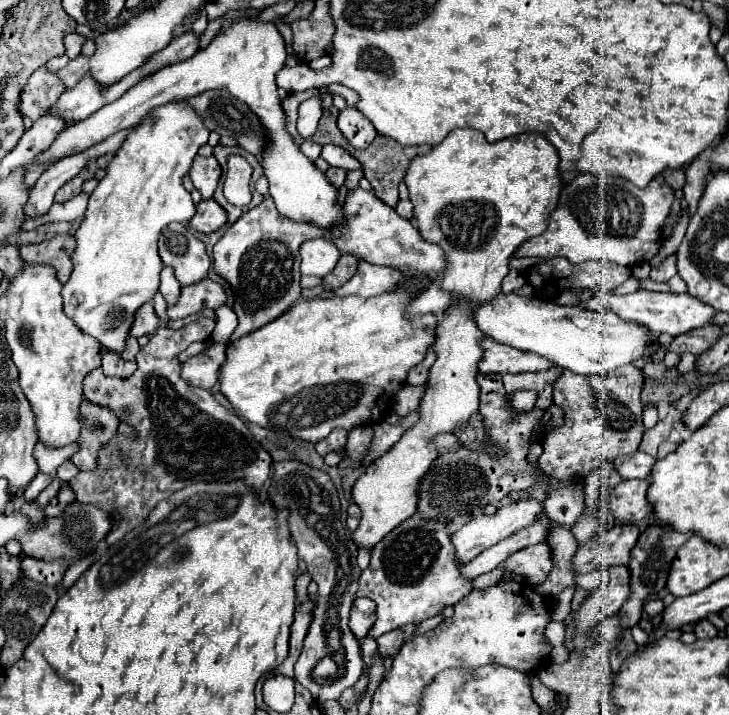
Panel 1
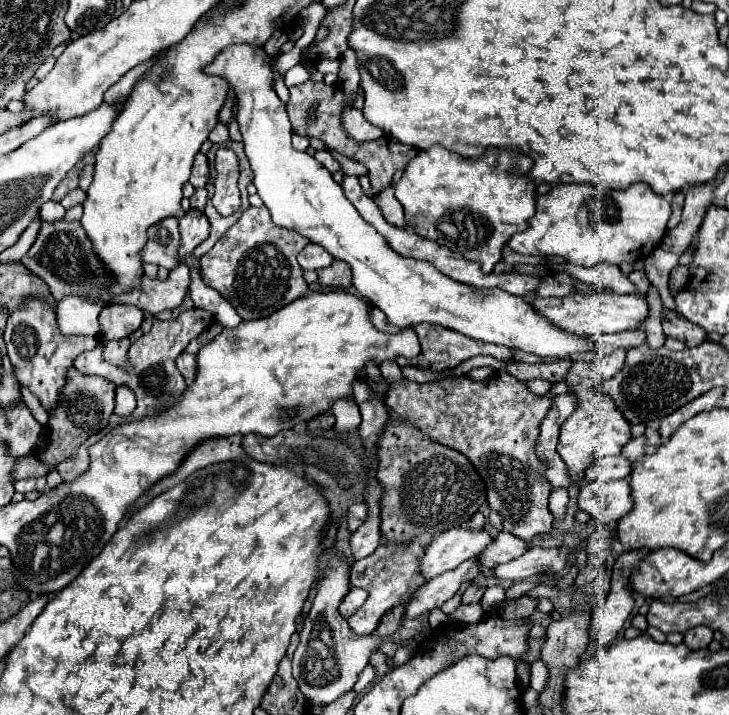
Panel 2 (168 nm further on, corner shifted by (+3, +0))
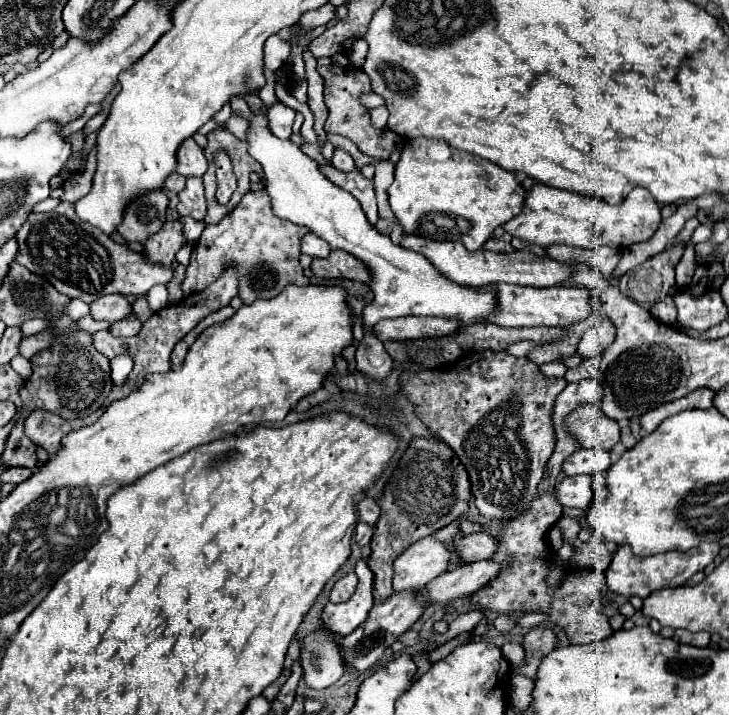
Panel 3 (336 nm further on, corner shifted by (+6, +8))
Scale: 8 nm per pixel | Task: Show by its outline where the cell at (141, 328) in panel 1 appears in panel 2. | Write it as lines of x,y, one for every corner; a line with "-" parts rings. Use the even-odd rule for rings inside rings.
107,305
99,315
101,341
123,339
143,323
143,311
135,305

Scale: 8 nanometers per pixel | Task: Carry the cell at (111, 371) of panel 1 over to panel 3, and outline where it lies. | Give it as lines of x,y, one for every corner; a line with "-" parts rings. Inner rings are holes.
132,313
130,317
126,317
124,321
118,321
118,323
114,323
112,327
110,327
110,333
114,335
114,337
132,337
132,335
136,335
138,331
140,331
140,327
142,327
142,323
136,319
136,315

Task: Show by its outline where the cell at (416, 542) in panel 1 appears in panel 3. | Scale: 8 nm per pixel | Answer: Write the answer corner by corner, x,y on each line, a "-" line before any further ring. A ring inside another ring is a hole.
362,557
356,563
356,575
358,575
358,587
352,599
346,603
326,603
322,613
322,623
330,631
338,635
350,635
358,625
362,625
368,617
368,611
374,605
372,593
374,593
374,573
368,567
368,557

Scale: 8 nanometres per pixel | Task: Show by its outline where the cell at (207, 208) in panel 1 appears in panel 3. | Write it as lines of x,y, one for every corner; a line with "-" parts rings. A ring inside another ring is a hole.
180,219
166,221
164,227
150,241
146,241
146,247
144,247
146,257
148,257
148,261
158,261
160,265
176,267
178,265
176,253
184,243
186,243
186,239
184,239

